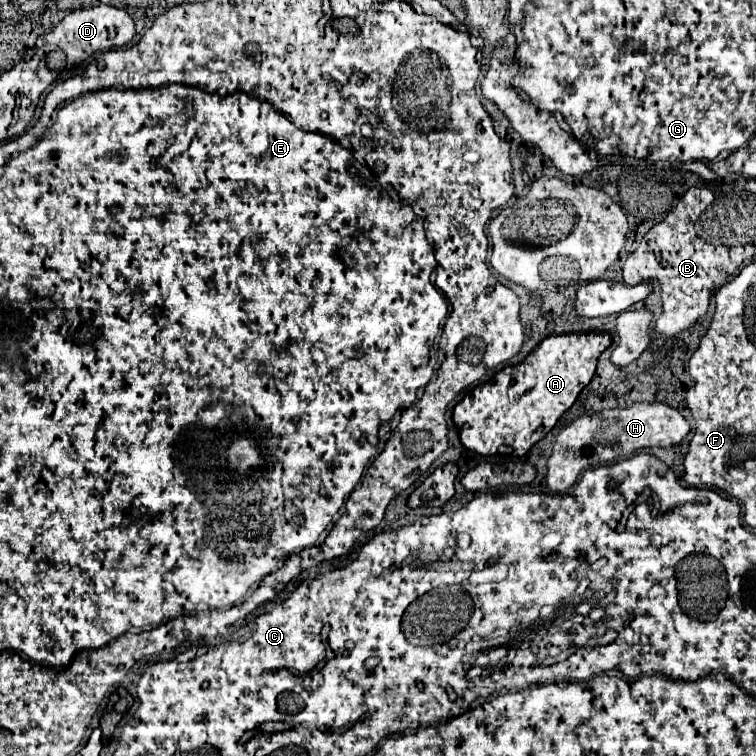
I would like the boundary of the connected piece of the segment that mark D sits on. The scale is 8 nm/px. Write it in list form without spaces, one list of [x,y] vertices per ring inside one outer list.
[[[106,4],[88,8],[88,10],[76,10],[76,12],[72,12],[62,22],[58,22],[58,26],[54,26],[52,32],[66,34],[66,36],[62,36],[62,40],[58,38],[56,48],[62,48],[66,52],[68,60],[74,60],[74,64],[82,64],[92,54],[114,48],[112,38],[110,38],[110,28],[116,28],[116,46],[128,44],[134,38],[134,34],[136,34],[136,30],[134,30],[134,18],[126,10],[112,8],[112,6],[106,6]]]

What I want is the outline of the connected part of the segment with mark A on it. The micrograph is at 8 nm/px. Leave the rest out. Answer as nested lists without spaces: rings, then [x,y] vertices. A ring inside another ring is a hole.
[[[604,332],[552,334],[544,338],[524,362],[502,368],[492,380],[474,388],[456,404],[452,418],[460,432],[460,442],[482,456],[496,454],[502,444],[512,446],[514,456],[524,456],[574,404],[582,388],[592,380],[598,356],[610,344],[612,336]]]

